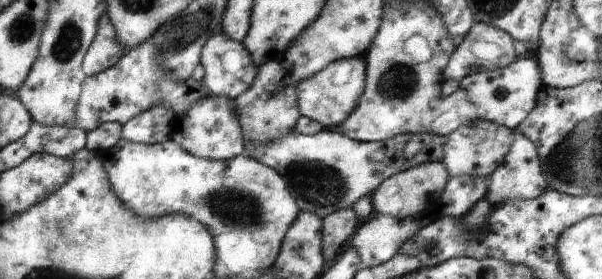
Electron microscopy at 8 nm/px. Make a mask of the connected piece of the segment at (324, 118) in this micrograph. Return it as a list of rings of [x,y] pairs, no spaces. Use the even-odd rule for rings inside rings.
[[[363,57],[334,61],[320,73],[298,83],[298,111],[302,116],[321,123],[323,129],[339,129],[361,100],[365,91],[366,75],[366,61]]]

